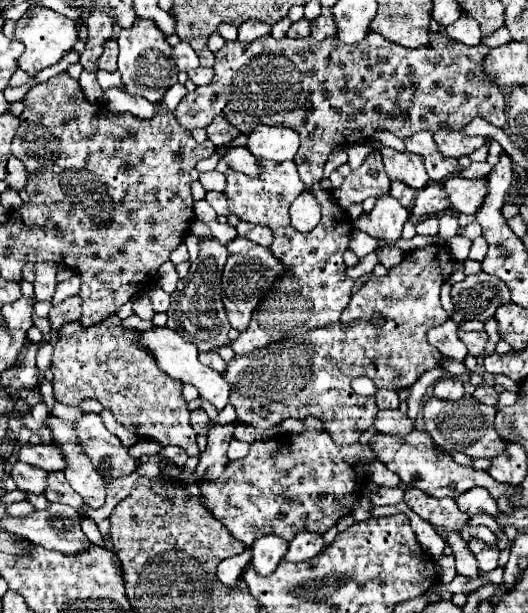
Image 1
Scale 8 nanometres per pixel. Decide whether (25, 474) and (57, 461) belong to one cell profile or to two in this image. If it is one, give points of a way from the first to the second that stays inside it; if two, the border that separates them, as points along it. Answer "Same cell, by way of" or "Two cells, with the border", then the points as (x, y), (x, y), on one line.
Two cells, with the border (19, 460), (23, 461), (24, 463), (28, 463), (28, 465), (35, 465), (37, 468), (44, 469), (44, 471), (48, 472)

